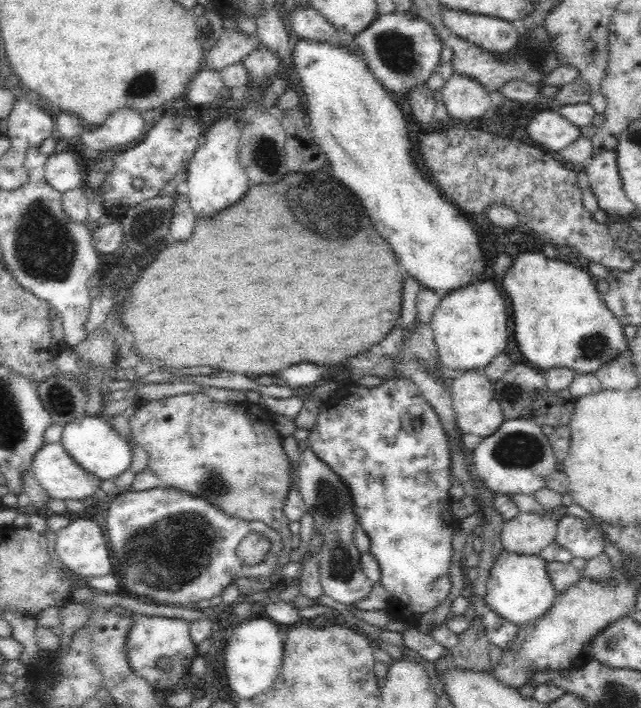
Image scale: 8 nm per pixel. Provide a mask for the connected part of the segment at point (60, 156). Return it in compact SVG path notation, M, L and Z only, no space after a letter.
M74 150L54 151L45 162L45 177L48 184L58 192L85 187L83 170L78 166Z

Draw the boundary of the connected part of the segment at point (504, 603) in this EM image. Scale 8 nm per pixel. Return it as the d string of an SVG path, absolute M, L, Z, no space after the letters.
M503 550L490 571L485 603L499 617L519 627L542 618L558 598L546 572L546 561L540 555L522 555Z

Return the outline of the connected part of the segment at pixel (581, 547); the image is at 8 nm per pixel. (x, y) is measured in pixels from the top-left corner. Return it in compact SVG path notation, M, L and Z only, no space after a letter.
M568 514L556 522L555 542L564 550L570 551L573 558L585 558L589 561L605 552L603 532L595 524Z

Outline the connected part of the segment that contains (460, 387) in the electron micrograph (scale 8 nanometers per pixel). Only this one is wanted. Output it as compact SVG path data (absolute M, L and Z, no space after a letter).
M481 370L465 371L462 375L458 375L458 378L453 376L450 386L451 399L461 432L477 434L481 437L490 436L502 424L504 416L495 397L493 383Z

